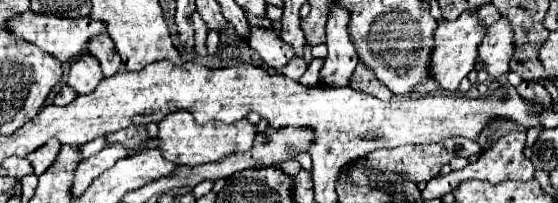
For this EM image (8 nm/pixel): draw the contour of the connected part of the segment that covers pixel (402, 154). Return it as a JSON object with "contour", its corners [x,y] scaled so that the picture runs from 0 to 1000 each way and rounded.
{"contour":[[[801,680],[794,700],[765,709],[765,719],[726,709],[726,719],[701,729],[701,739],[676,739],[668,759],[668,778],[661,778],[661,798],[665,798],[665,818],[672,818],[672,837],[715,837],[715,857],[729,857],[729,877],[737,877],[744,906],[758,906],[758,897],[769,897],[772,877],[780,877],[787,857],[790,818],[801,808],[812,768],[844,778],[844,768],[858,768],[862,739],[866,729],[855,700],[844,700],[837,680]]]}

